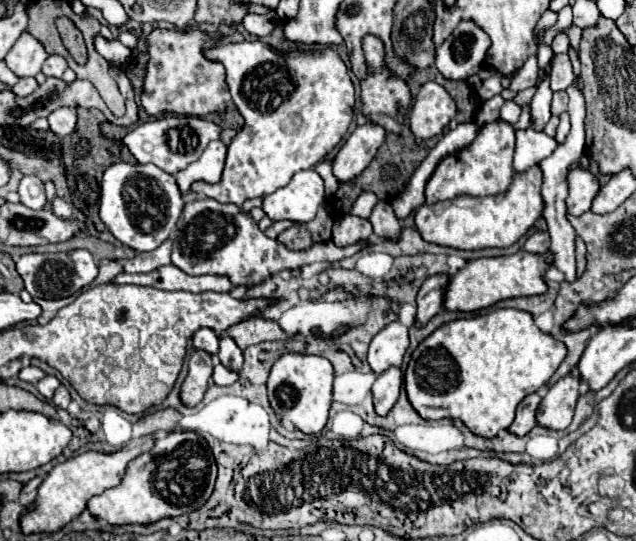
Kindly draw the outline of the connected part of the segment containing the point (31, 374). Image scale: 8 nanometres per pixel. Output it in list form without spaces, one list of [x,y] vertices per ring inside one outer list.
[[[26,366],[26,368],[22,368],[20,374],[18,374],[18,378],[26,380],[26,382],[32,382],[32,384],[36,384],[38,380],[42,380],[44,376],[46,376],[46,372],[40,370],[40,368],[36,368],[36,366]]]

